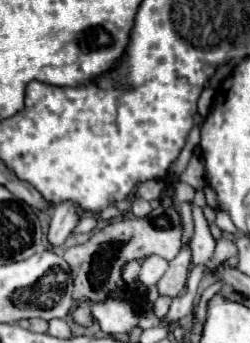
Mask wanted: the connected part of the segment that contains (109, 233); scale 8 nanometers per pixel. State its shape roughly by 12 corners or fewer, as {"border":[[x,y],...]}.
{"border":[[159,207],[65,249],[75,275],[73,315],[123,287],[123,263],[183,247],[181,215]]}

